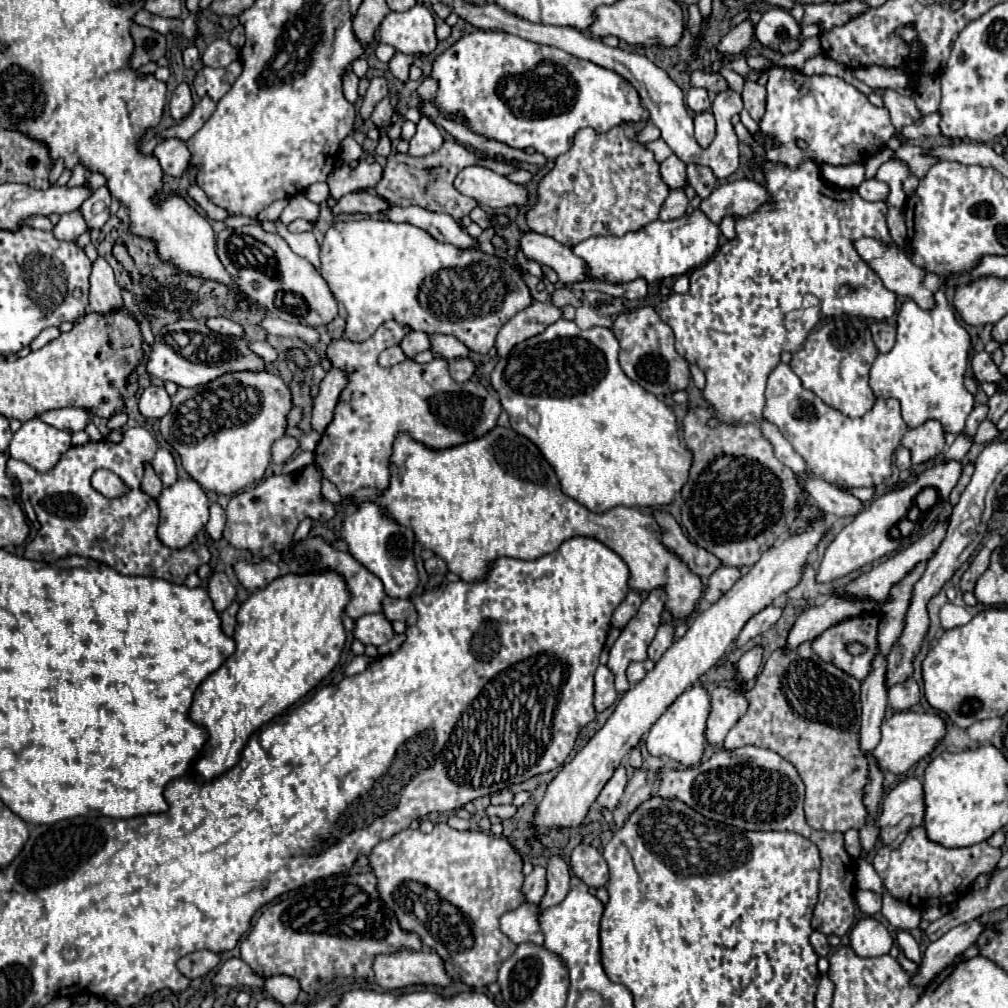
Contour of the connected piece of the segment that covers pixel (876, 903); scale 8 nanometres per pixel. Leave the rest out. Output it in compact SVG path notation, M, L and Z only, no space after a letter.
M857 890L855 902L857 902L859 910L865 914L877 914L881 910L881 896L871 890Z

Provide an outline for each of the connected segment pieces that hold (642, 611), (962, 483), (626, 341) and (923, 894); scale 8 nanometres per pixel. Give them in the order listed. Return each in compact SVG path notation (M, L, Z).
M661 588L651 590L647 594L647 598L643 600L635 618L623 628L621 636L617 638L617 642L611 648L607 666L615 674L615 688L619 694L625 694L631 688L631 684L625 676L627 666L631 662L647 660L647 648L661 622L661 612L665 608L665 600L667 600L667 596Z
M967 464L967 466L963 466L963 472L961 472L961 478L959 478L957 486L955 486L955 488L953 488L953 492L951 492L951 504L953 504L953 506L957 504L957 500L959 500L961 492L965 490L965 486L969 484L969 480L971 480L971 474L973 474L973 464Z
M651 306L635 308L623 312L613 322L613 334L621 344L619 364L623 372L641 384L647 392L663 398L665 394L673 394L677 390L685 390L689 384L689 362L677 354L673 330L659 318L659 314Z
M917 826L909 832L909 836L903 840L899 850L879 848L873 856L873 868L877 870L879 878L883 880L883 886L887 892L907 902L919 910L929 906L941 906L941 904L955 904L965 896L973 884L973 880L979 874L991 872L1001 858L1001 850L989 846L987 842L979 842L967 848L943 848L931 840L927 840L923 826Z

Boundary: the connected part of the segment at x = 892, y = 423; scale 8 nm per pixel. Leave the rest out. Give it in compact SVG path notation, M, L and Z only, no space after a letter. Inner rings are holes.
M783 362L769 374L765 398L767 404L763 418L773 422L793 444L793 450L803 456L809 476L829 480L829 484L841 490L861 486L875 488L891 476L893 454L901 446L901 438L907 432L907 424L901 418L897 400L877 400L865 416L849 418L839 410L823 404L823 400L813 392L805 390L797 374ZM803 404L805 418L801 416Z

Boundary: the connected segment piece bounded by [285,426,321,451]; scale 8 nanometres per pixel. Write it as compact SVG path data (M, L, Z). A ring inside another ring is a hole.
M296 426L288 427L285 436L291 436L298 439L300 448L303 451L314 451L321 439L321 435L318 432L313 430L309 434L303 434L297 430Z

